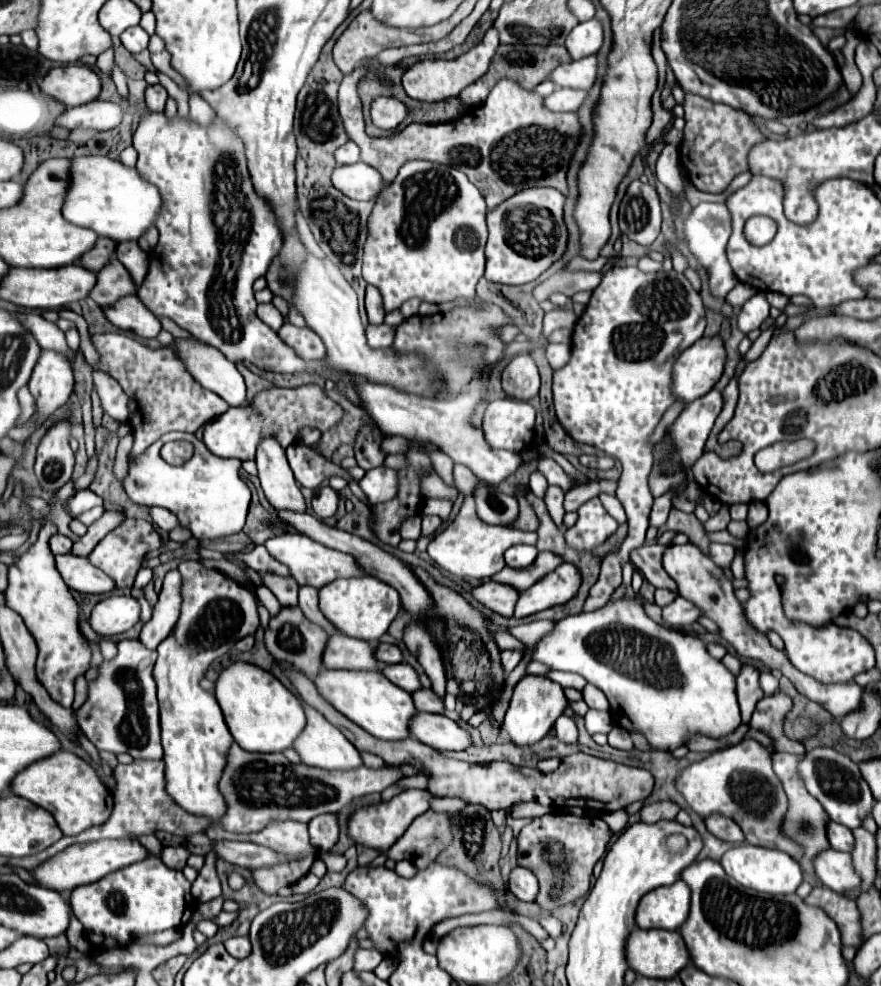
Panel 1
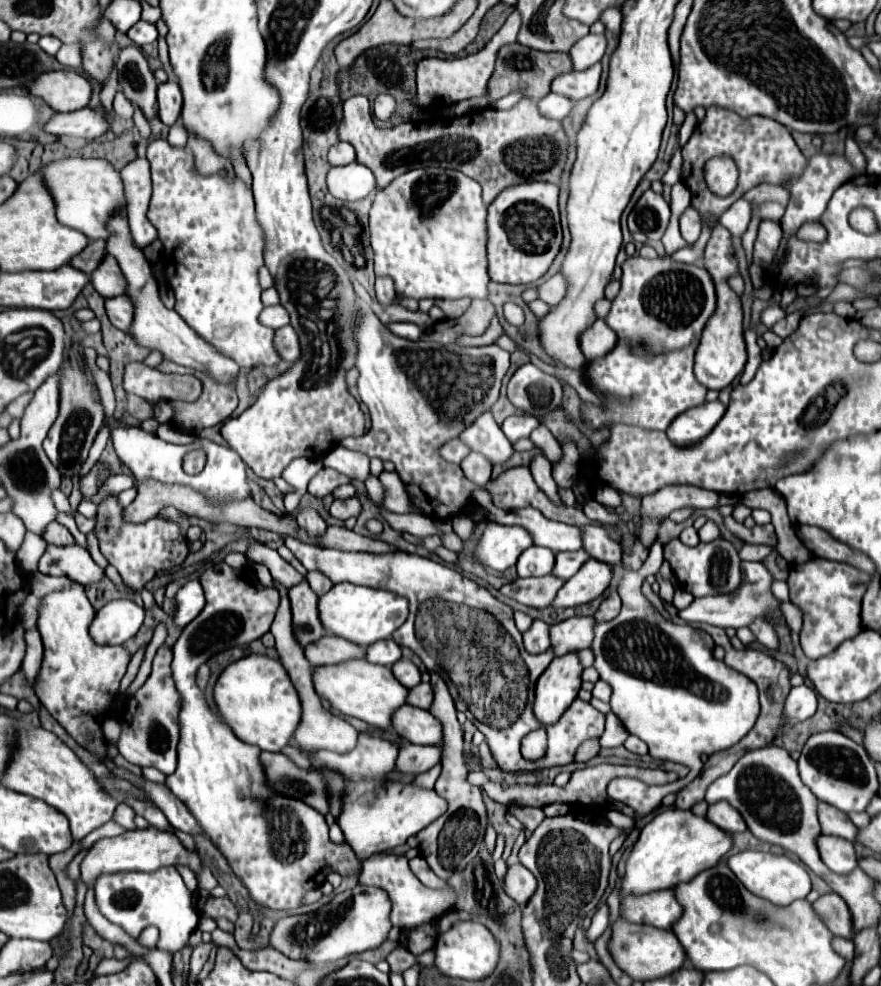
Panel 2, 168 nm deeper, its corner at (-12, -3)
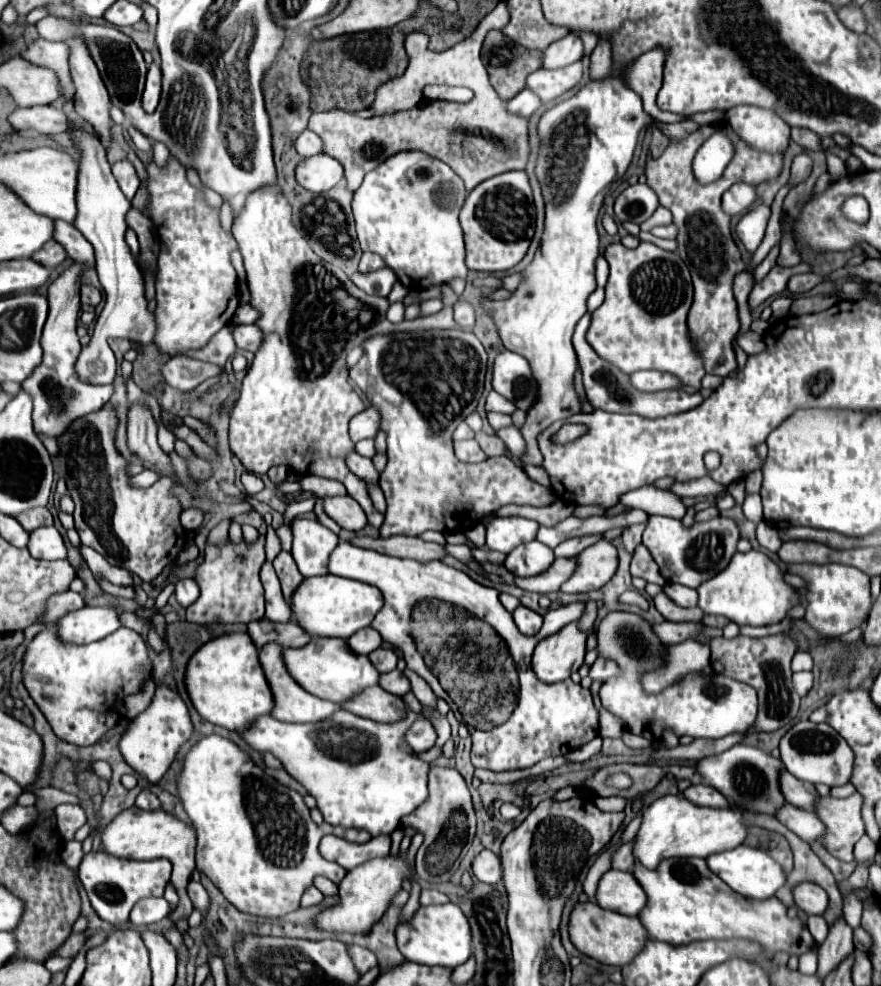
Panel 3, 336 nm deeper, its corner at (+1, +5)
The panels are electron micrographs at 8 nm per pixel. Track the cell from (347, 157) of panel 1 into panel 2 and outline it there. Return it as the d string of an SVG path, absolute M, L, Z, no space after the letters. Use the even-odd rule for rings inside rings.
M336 143L336 145L330 147L330 151L328 151L328 163L330 165L346 165L346 163L352 163L352 161L356 161L352 145Z

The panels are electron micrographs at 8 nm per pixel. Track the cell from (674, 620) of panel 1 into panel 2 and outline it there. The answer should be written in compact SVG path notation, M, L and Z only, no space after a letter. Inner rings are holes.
M742 561L742 583L736 591L728 593L728 595L712 595L712 597L700 597L694 599L690 607L682 609L678 615L688 621L688 623L708 623L708 625L716 625L716 627L748 627L752 625L756 619L764 619L770 625L776 625L782 617L780 611L780 601L772 595L770 587L772 587L772 573L766 569L764 563L748 563Z

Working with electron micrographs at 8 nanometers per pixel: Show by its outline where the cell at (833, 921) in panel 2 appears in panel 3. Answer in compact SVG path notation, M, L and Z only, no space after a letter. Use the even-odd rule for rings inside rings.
M801 883L793 891L795 905L807 915L823 915L829 907L827 893L815 883Z

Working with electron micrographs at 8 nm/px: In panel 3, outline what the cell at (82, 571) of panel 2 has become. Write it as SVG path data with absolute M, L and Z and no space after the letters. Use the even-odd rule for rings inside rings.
M43 527L43 529L35 529L31 533L29 553L35 559L45 559L45 561L67 559L67 547L55 527Z

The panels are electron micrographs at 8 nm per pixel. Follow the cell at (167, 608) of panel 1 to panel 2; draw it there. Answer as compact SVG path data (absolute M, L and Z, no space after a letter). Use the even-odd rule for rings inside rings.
M196 579L188 581L176 595L176 615L174 615L174 621L178 627L186 627L192 619L196 619L200 615L200 611L204 609L206 605L206 599L204 599L204 591L200 587L200 583Z

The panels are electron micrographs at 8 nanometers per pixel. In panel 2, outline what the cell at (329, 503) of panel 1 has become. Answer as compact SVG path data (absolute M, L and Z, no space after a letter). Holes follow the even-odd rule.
M352 497L352 499L344 499L344 501L334 501L332 507L330 507L330 515L334 519L340 519L340 521L346 521L350 517L358 517L362 513L362 505L358 501L358 497Z

